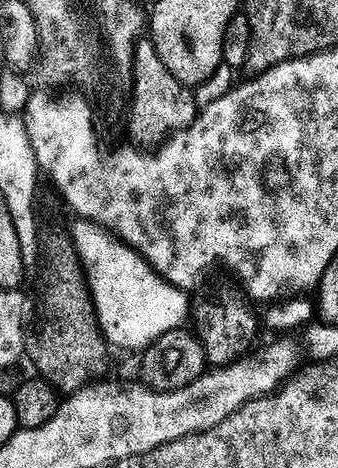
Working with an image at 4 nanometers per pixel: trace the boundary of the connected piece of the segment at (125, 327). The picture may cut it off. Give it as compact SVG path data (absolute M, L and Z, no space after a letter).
M114 250L110 254L93 254L78 260L84 281L88 284L88 296L98 304L104 326L110 334L112 342L117 343L117 349L124 346L141 346L147 349L158 338L167 333L181 329L189 314L189 295L179 288L169 285L165 290L152 290L152 285L146 280L136 282L136 260L138 256L132 250Z

